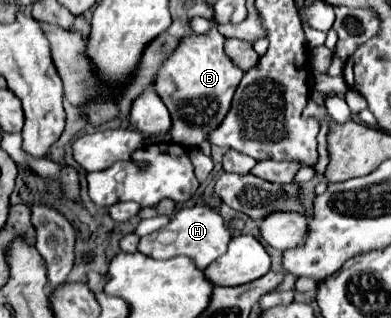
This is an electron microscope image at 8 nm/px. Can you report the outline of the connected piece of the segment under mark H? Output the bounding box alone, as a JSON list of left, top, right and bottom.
[137,204,231,270]

